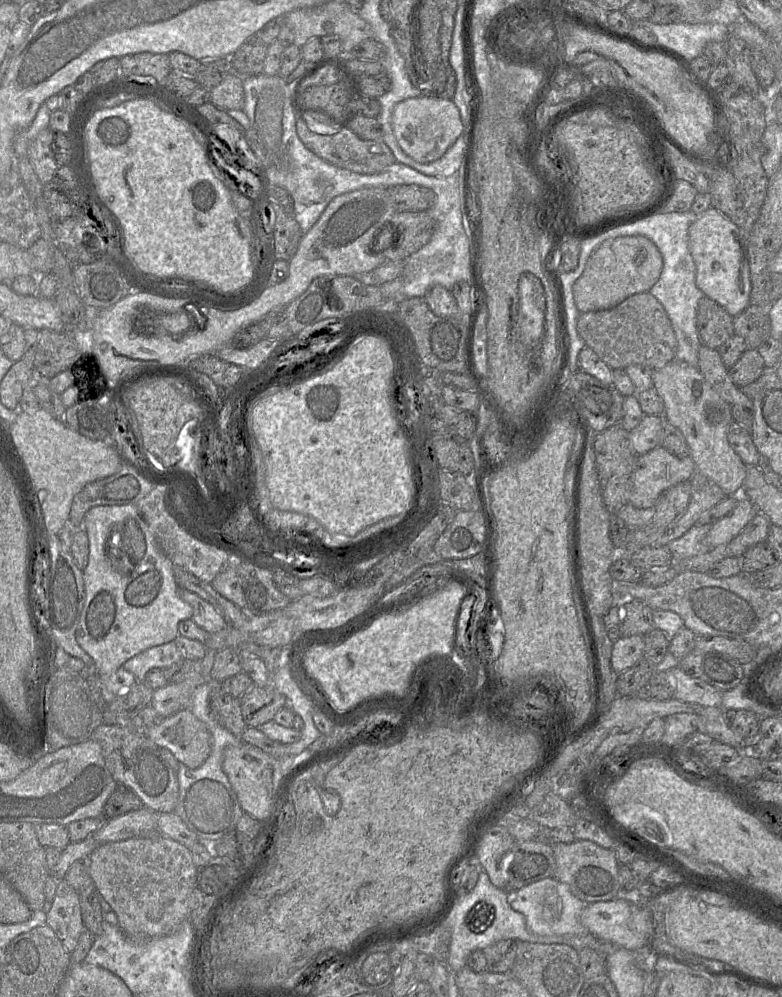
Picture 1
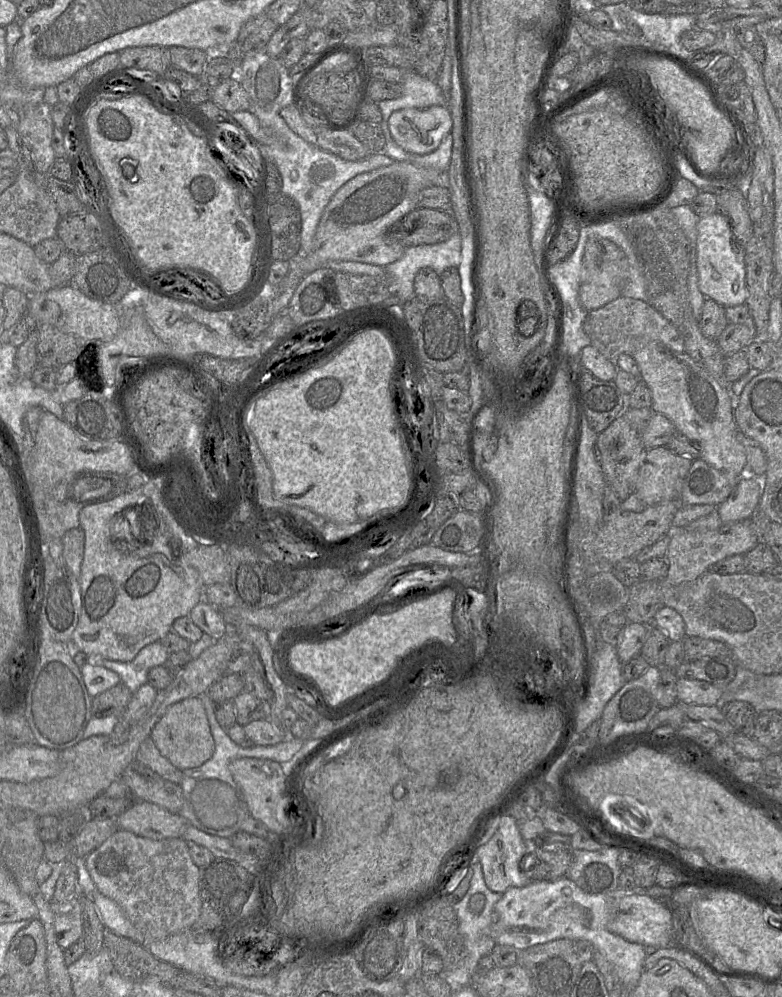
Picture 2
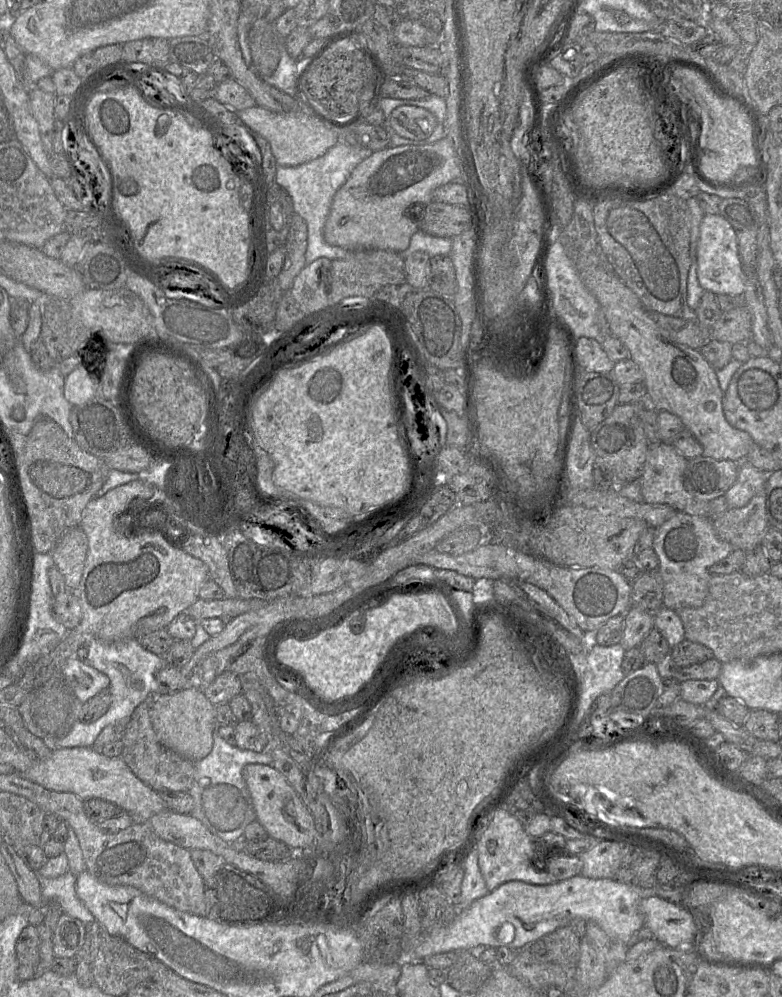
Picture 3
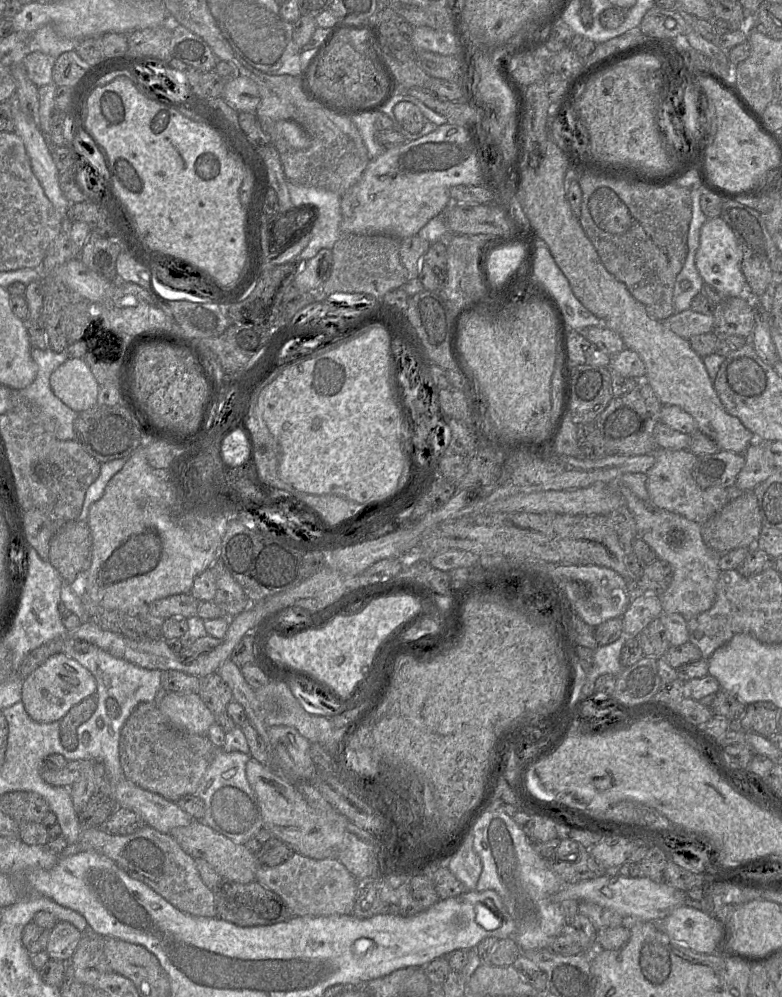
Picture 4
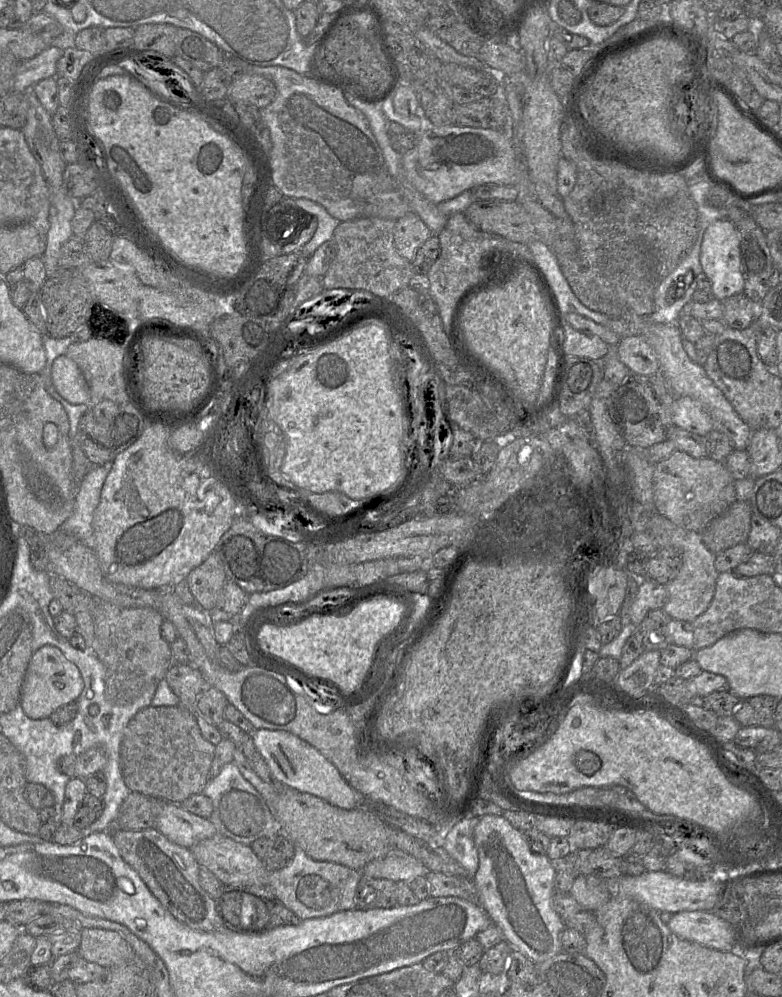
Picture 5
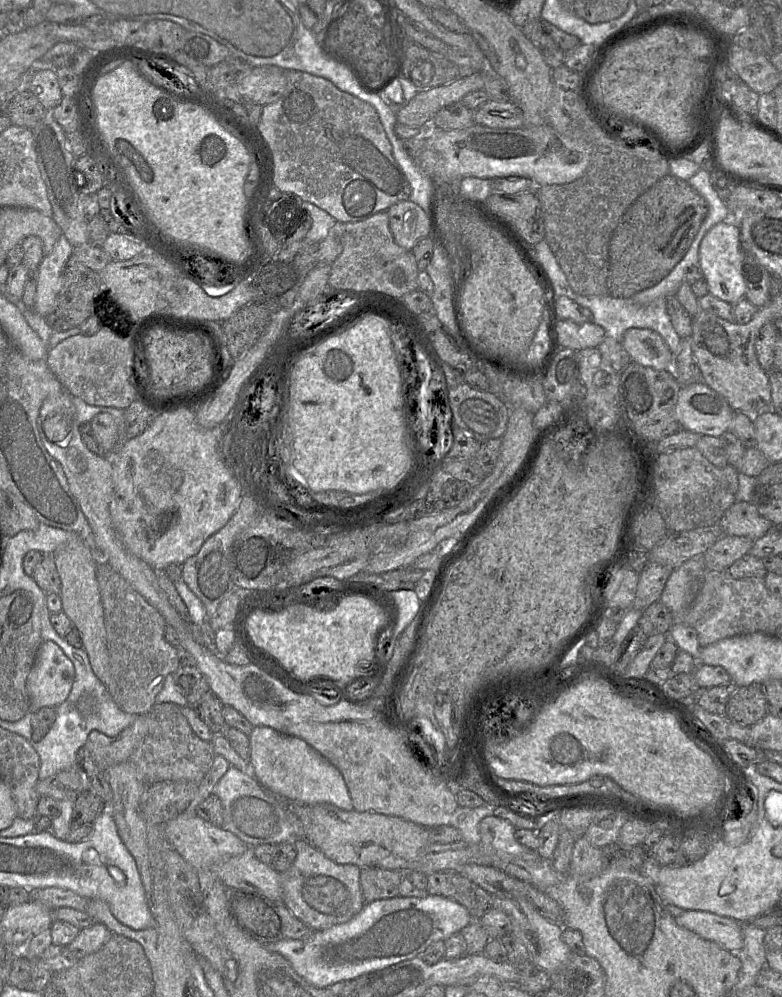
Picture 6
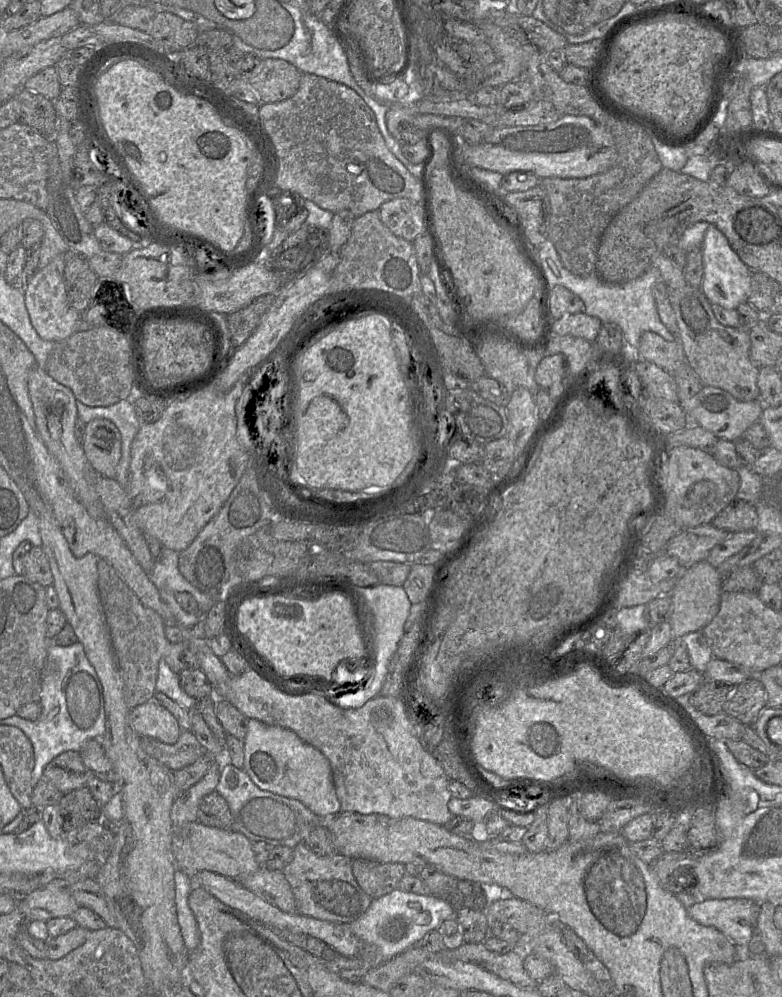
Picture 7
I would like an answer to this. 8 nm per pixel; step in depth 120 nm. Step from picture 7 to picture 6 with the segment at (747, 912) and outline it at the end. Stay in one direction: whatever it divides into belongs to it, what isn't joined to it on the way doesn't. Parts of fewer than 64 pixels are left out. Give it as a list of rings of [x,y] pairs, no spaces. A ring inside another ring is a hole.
[[[688,910],[674,919],[678,925],[728,951],[740,951],[743,947],[744,923],[733,918],[707,911]]]

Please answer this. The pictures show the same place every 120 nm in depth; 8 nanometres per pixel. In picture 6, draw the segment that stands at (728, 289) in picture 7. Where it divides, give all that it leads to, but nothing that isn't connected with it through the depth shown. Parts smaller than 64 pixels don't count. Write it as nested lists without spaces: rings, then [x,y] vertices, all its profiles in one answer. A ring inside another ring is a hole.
[[[733,220],[714,225],[703,237],[699,248],[699,268],[708,284],[709,293],[736,304],[746,296],[746,284],[742,273],[742,245],[739,226]]]

